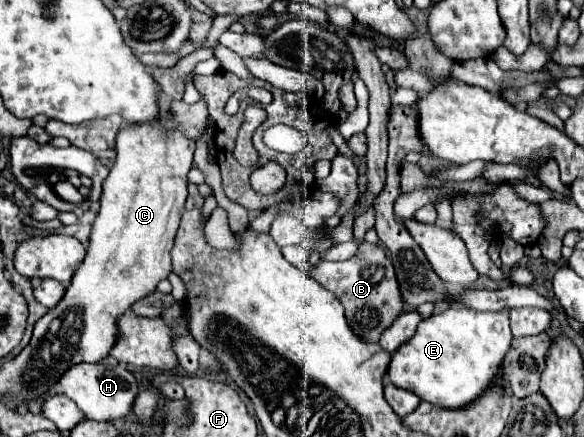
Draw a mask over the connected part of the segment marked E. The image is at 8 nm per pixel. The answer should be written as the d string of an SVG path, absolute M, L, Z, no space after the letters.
M449 307L437 315L431 315L429 319L423 319L405 345L401 345L391 359L389 365L389 379L393 385L413 391L423 401L429 401L435 407L441 409L461 409L477 401L493 383L495 377L503 373L503 361L505 353L511 347L511 329L509 329L509 311L497 311L497 313L479 313L469 307Z

